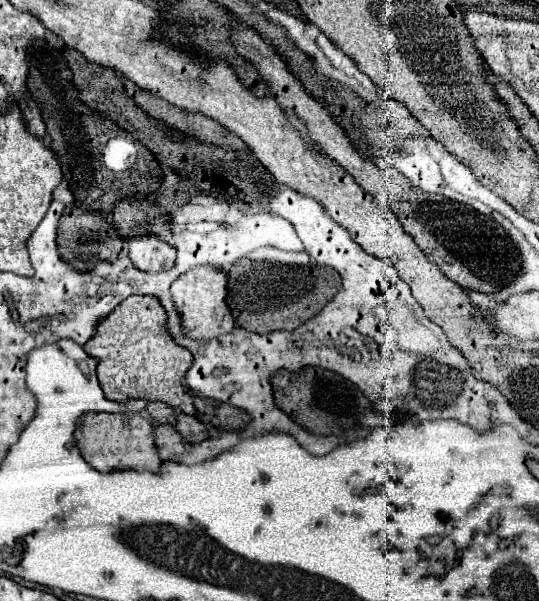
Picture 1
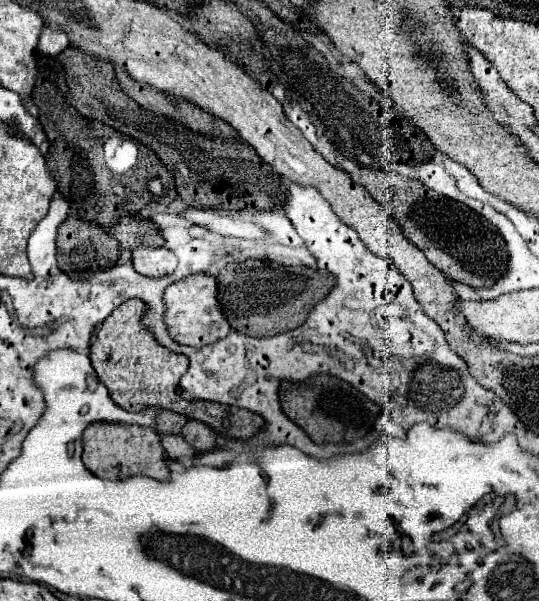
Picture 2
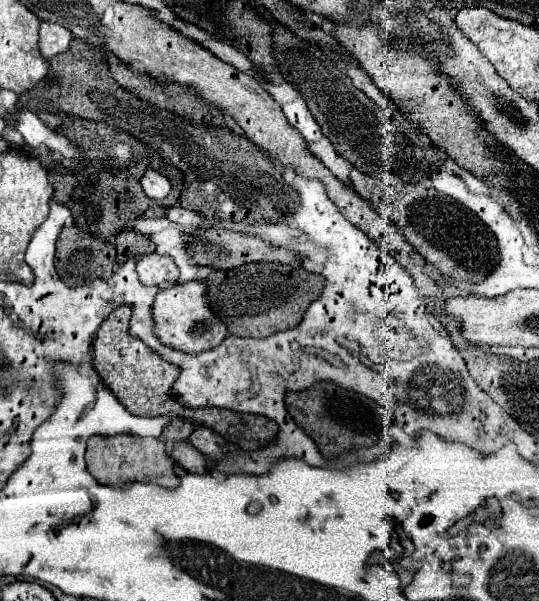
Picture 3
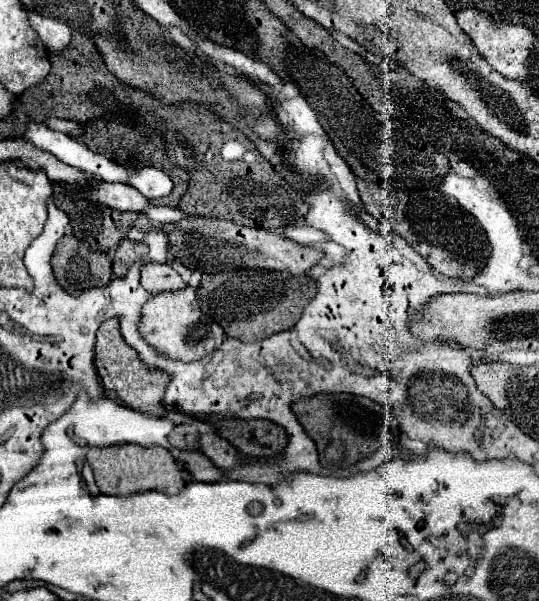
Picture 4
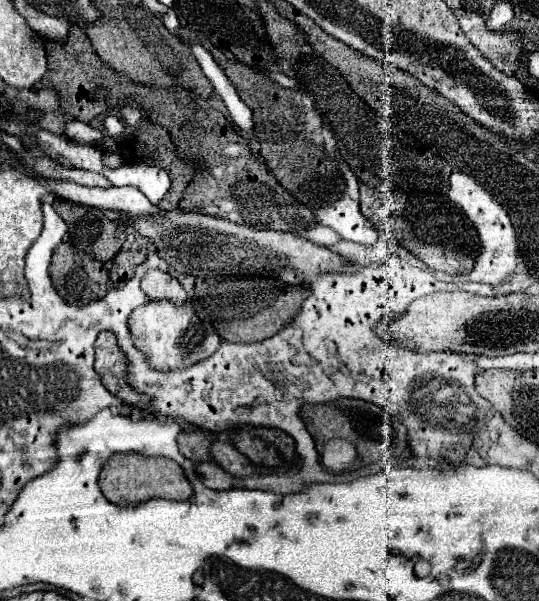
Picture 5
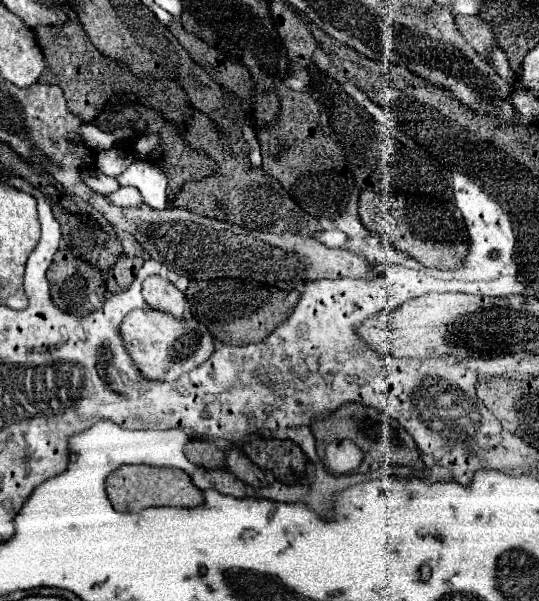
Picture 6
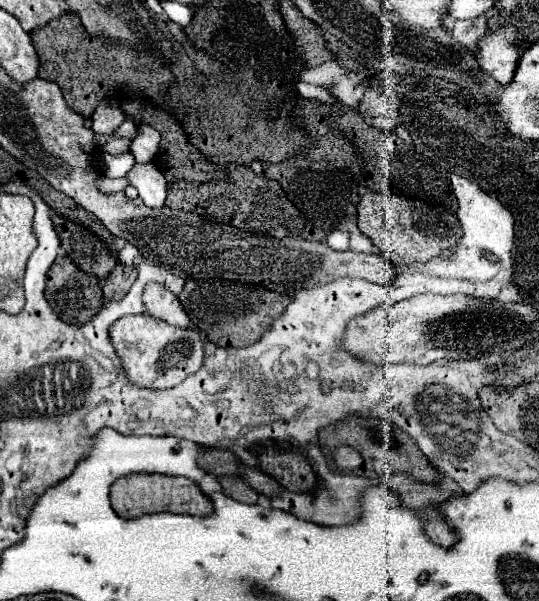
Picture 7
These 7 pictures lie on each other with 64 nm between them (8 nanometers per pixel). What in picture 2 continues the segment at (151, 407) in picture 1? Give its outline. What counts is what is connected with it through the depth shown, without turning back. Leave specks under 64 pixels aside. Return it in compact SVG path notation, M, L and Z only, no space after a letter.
M158 410L158 432L160 434L182 434L182 428L186 422L188 422L186 416Z

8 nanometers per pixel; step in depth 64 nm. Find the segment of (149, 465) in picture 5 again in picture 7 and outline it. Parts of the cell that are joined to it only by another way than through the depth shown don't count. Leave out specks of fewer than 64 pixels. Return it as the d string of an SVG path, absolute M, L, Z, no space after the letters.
M132 474L114 482L112 492L112 508L120 518L136 518L152 512L182 512L190 516L206 516L212 514L210 498L198 488L196 482L188 478L176 476L156 476L156 474Z

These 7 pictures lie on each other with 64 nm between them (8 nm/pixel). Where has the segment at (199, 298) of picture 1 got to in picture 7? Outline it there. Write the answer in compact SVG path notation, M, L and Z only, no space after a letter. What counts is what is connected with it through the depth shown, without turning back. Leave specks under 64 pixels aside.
M148 314L124 316L110 326L108 334L112 346L116 348L116 354L122 360L126 376L138 388L150 388L150 390L172 388L180 384L186 376L194 374L204 362L206 340L202 340L202 334L198 330L180 330Z

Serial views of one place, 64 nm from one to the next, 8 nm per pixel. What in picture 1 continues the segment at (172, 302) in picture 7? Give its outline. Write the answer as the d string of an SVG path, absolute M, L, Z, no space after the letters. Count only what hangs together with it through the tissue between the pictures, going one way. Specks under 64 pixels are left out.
M142 236L128 240L130 260L138 270L162 272L170 270L176 260L176 250L158 236Z

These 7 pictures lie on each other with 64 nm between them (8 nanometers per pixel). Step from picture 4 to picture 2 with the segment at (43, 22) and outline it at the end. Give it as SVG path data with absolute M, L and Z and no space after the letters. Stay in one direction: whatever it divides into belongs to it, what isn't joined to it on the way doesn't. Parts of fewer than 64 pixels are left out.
M44 26L40 40L38 40L38 52L44 56L58 56L64 48L70 46L68 34L60 28L48 28Z

